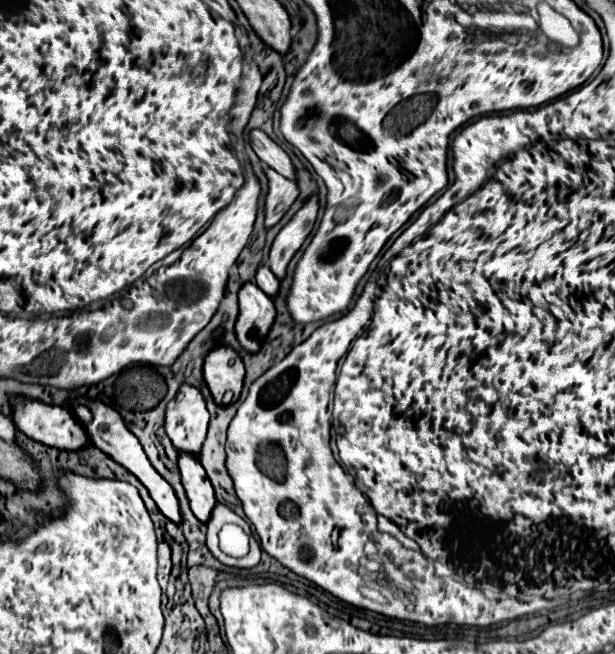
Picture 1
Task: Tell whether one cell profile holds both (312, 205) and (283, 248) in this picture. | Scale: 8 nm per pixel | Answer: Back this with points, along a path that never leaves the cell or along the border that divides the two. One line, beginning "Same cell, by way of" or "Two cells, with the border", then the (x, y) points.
Same cell, by way of (294, 227)

